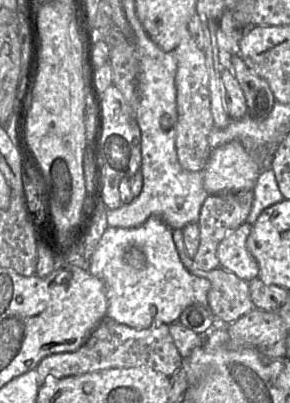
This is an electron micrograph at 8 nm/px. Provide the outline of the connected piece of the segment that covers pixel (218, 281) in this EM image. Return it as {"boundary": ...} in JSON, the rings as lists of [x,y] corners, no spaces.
{"boundary":[[[174,229],[172,235],[179,257],[186,269],[210,282],[208,302],[218,323],[231,324],[254,308],[247,281],[220,266],[208,271],[200,269],[186,252],[182,229]]]}

